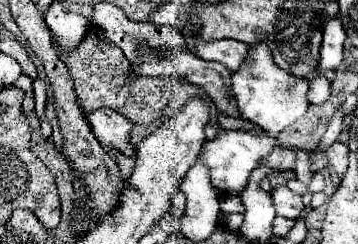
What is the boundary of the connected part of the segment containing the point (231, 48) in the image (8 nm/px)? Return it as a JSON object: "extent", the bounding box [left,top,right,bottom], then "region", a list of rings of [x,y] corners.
{"extent":[192,30,250,72],"region":[[[198,30],[194,32],[192,40],[196,44],[198,56],[206,58],[208,62],[222,62],[222,66],[226,66],[230,72],[240,70],[242,62],[248,58],[248,50],[250,46],[238,40],[216,40],[216,42],[202,42],[198,38]]]}

